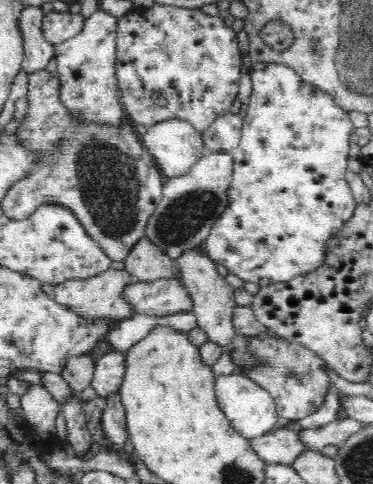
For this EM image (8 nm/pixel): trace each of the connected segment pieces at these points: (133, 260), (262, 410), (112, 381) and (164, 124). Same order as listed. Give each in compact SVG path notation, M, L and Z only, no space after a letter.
M145 234L132 246L123 262L124 268L132 273L135 280L147 281L169 276L179 278L176 259L164 253L164 249Z
M236 373L216 374L213 389L217 407L238 434L250 441L272 430L278 417L273 398L252 378Z
M120 351L105 352L95 361L95 369L90 388L96 396L104 398L111 392L118 391L124 374L124 357Z
M176 116L147 127L146 132L140 134L140 141L143 147L149 150L153 163L165 178L182 176L206 152L202 132L190 122Z

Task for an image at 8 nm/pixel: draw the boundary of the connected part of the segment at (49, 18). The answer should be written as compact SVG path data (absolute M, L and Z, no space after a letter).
M50 11L43 16L42 31L55 46L82 32L86 18L81 13Z

